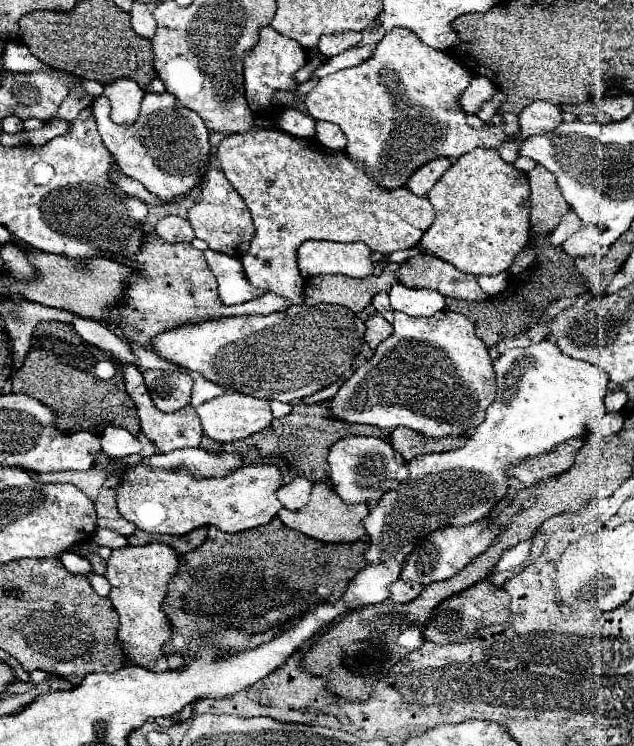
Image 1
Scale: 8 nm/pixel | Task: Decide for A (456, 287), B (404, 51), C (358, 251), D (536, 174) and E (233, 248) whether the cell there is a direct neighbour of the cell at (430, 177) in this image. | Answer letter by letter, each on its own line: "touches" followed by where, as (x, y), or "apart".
A: apart
B: touches (427, 161)
C: apart
D: apart
E: apart

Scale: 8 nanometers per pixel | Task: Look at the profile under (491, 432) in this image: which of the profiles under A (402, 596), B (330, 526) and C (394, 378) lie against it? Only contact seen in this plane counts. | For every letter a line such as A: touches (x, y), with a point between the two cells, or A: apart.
A: touches (389, 589)
B: touches (364, 526)
C: touches (491, 403)

